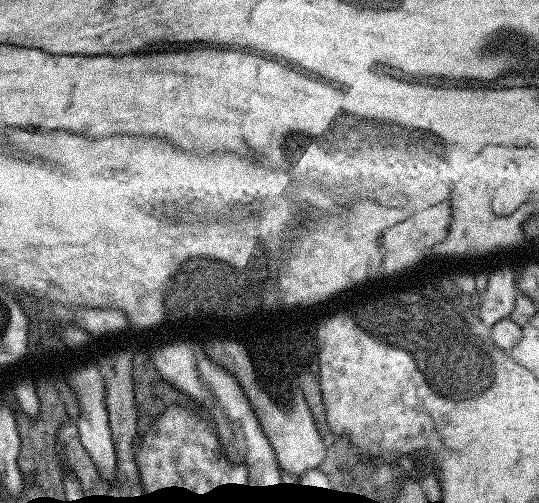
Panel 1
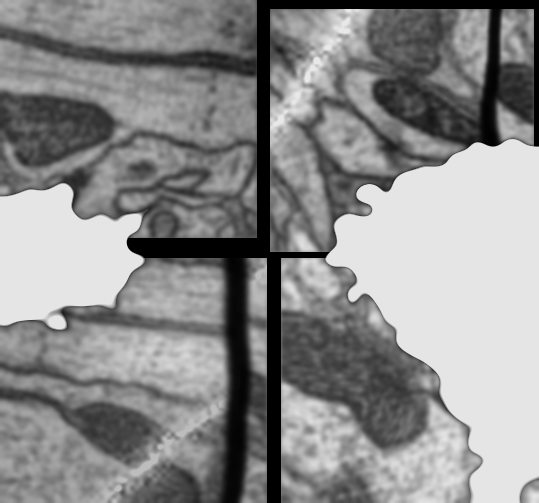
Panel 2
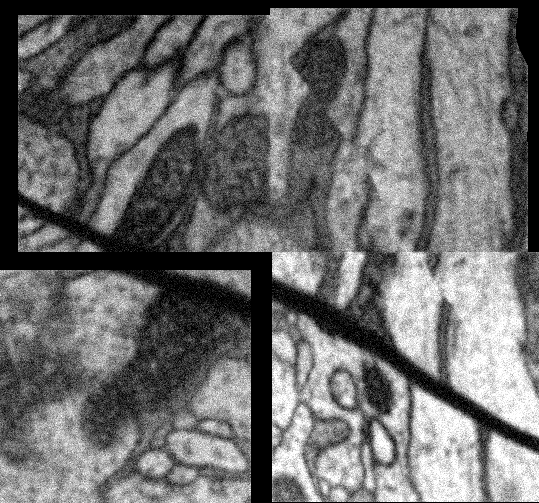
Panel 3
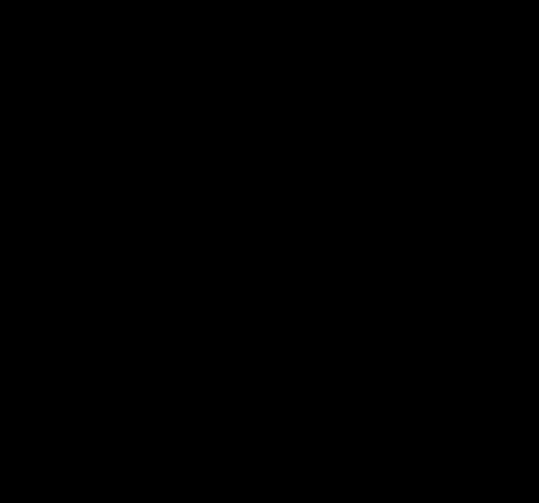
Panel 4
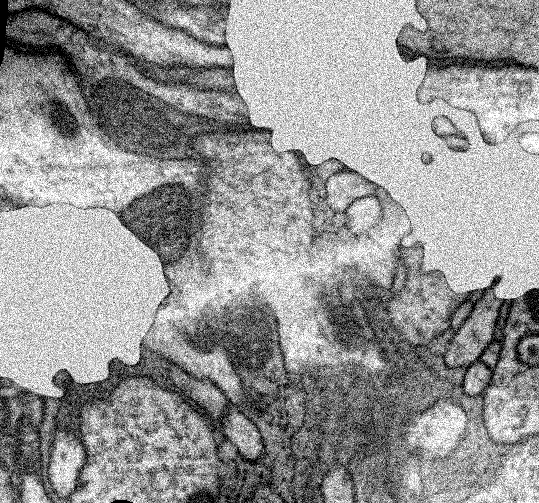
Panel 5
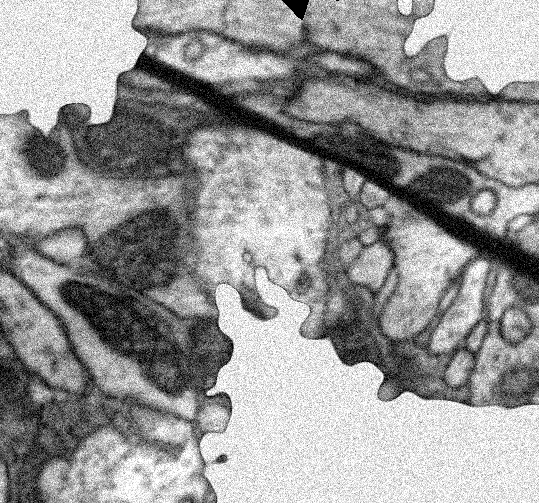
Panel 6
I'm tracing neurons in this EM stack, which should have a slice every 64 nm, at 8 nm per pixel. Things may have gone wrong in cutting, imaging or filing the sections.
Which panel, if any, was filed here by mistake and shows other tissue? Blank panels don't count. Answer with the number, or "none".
none

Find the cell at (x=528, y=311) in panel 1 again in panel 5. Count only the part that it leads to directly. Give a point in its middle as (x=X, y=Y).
(x=491, y=358)

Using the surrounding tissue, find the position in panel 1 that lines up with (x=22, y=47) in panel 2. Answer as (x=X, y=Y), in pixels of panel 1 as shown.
(x=336, y=93)

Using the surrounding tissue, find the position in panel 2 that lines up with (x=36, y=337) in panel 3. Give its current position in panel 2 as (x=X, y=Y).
(x=313, y=473)

